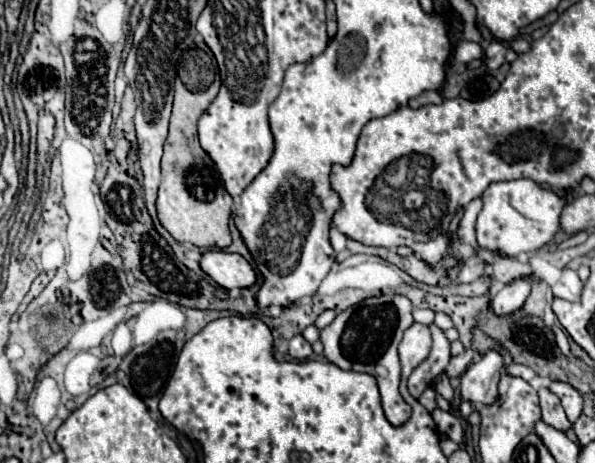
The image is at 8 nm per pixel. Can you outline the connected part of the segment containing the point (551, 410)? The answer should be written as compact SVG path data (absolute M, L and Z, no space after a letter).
M547 386L539 388L539 402L541 402L541 412L543 412L543 422L547 422L549 426L557 430L571 428L571 422L567 420L559 398Z

